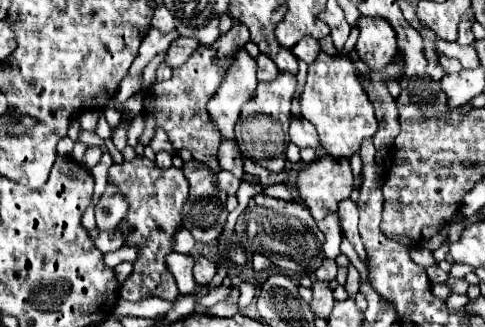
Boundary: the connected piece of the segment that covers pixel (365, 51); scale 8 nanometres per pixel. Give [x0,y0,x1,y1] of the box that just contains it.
[356,17,400,71]

